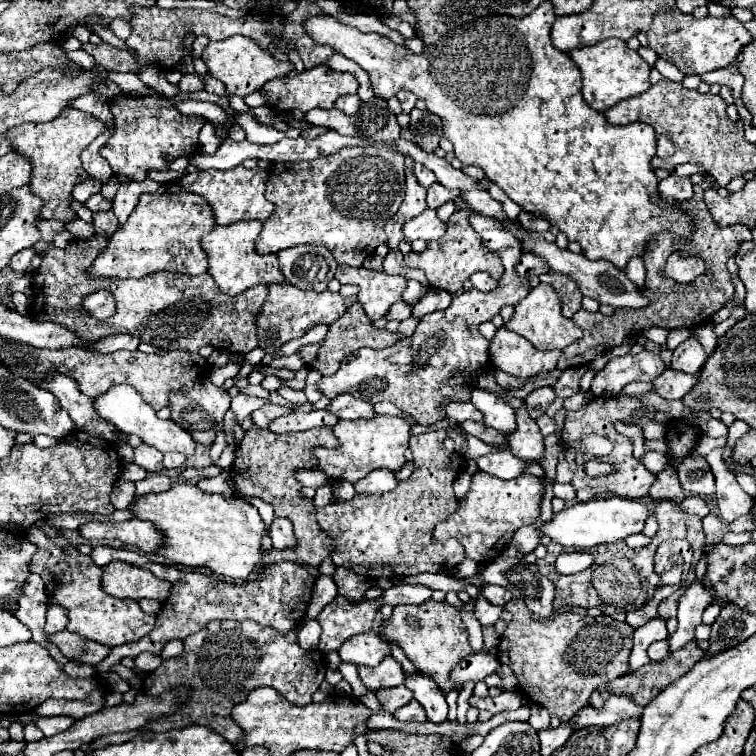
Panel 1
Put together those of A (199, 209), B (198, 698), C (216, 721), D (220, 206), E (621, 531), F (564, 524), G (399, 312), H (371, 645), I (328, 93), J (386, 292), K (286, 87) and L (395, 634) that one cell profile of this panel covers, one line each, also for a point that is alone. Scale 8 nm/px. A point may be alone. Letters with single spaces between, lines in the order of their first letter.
A
B C
D
E F
G
H
I K
J
L

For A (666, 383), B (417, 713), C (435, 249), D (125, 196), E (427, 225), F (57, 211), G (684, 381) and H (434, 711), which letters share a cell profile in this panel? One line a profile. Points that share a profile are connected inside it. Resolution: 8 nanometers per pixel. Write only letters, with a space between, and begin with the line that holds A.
A G
B
C
D
E
F
H

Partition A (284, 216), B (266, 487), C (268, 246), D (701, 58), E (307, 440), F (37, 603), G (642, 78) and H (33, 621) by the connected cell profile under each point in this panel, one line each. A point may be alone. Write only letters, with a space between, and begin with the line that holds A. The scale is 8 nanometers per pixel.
A C
B E
D
F H
G

